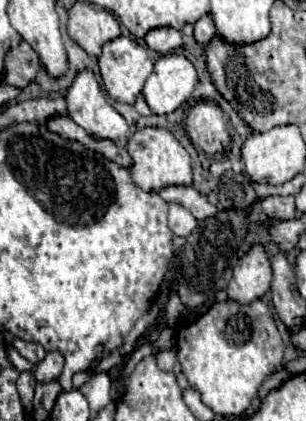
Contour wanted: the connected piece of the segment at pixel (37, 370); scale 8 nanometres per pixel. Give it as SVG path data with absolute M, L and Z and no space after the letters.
M52 351L44 357L44 361L40 361L36 367L34 367L34 377L38 383L48 383L48 381L54 381L60 377L62 373L62 367L64 367L64 357L58 353L58 351Z

